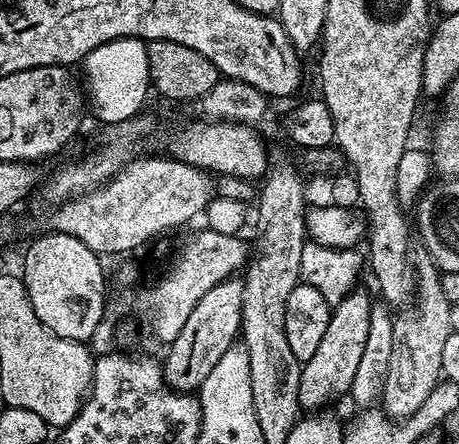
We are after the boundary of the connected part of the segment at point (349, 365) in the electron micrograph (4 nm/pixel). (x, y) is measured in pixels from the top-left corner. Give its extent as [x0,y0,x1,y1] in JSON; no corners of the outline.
[299,290,373,414]

